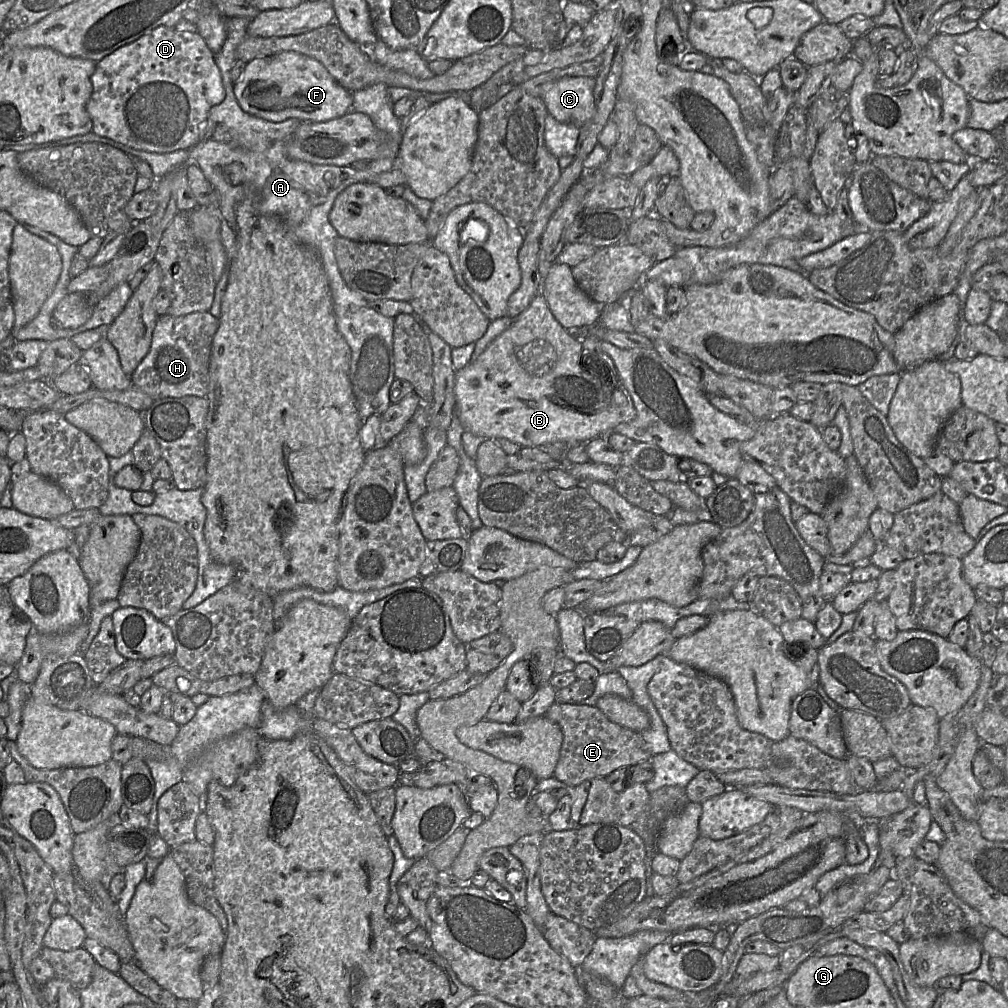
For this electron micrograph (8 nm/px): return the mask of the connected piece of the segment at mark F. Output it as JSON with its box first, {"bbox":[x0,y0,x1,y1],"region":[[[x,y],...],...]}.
{"bbox":[234,51,353,122],"region":[[[294,51],[246,63],[241,78],[234,83],[234,93],[244,112],[272,122],[288,118],[326,122],[353,111],[352,92],[341,86],[318,60]]]}

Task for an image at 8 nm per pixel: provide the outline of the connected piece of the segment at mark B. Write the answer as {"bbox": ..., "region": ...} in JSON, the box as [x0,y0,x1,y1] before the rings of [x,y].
{"bbox":[455,284,636,447],"region":[[[545,284],[543,292],[504,332],[476,359],[455,372],[456,415],[465,431],[487,439],[506,438],[522,447],[542,447],[555,442],[575,445],[604,437],[619,424],[636,417],[634,403],[620,375],[608,385],[602,384],[599,361],[588,356],[581,338],[570,334],[557,321],[544,298],[544,290]]]}

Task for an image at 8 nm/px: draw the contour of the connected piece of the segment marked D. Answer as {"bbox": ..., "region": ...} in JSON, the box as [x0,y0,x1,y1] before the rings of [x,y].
{"bbox":[86,26,225,154],"region":[[[166,26],[154,29],[97,62],[91,82],[93,92],[86,110],[93,122],[92,132],[132,149],[151,153],[163,154],[193,148],[203,139],[203,128],[210,109],[225,99],[214,53],[195,29],[179,30]]]}

